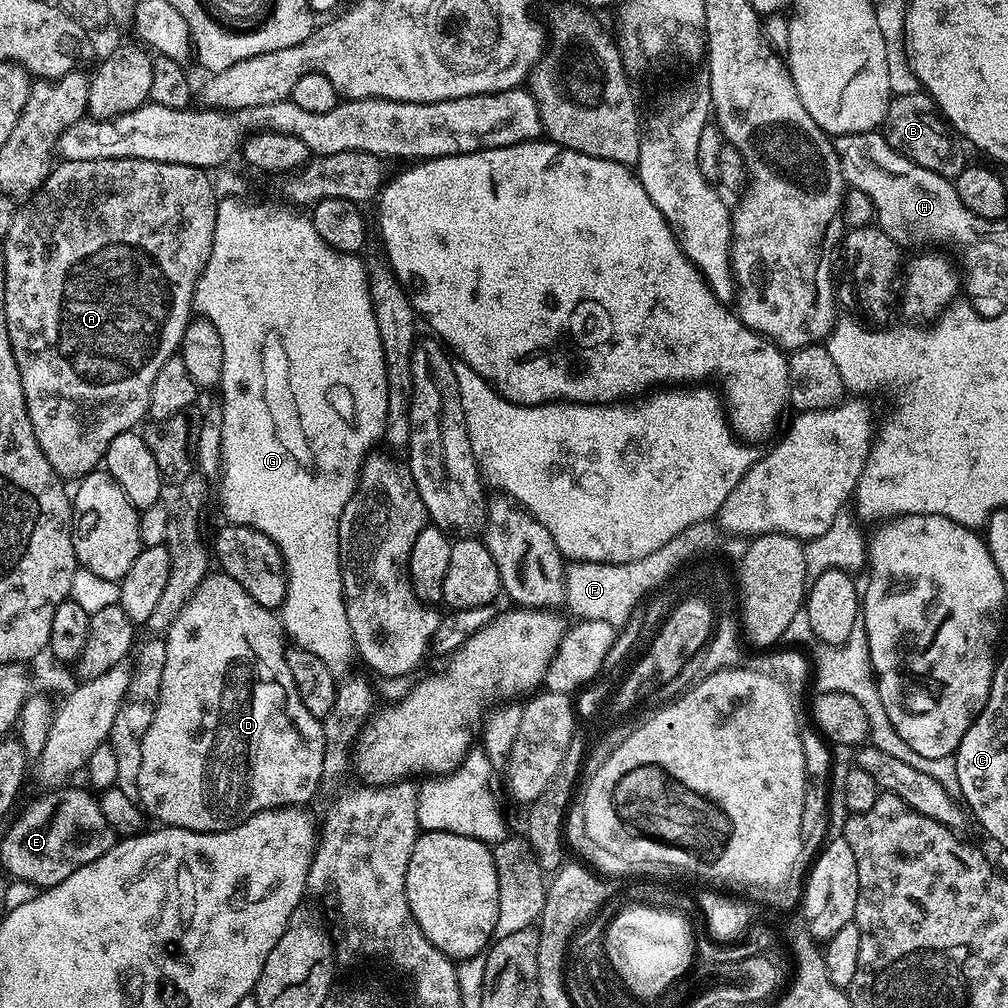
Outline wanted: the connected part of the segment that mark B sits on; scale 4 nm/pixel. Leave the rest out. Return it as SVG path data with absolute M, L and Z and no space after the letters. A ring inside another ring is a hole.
M923 90L892 96L882 125L882 135L895 152L910 158L910 162L918 166L926 166L926 170L934 170L934 174L947 180L955 181L956 176L962 174L966 167L964 152L956 145L957 137L953 129L940 115L931 96Z

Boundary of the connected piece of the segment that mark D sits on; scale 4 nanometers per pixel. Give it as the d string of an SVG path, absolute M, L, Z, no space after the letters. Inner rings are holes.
M213 571L205 576L204 581L193 590L193 594L181 606L172 624L169 626L166 639L165 665L162 666L160 693L156 702L156 713L142 738L142 767L138 769L138 803L149 817L152 816L161 825L170 828L185 828L191 832L221 832L227 828L241 824L259 812L271 808L287 808L304 806L316 792L320 779L326 776L324 771L324 725L306 706L302 706L302 698L298 698L298 686L294 686L294 678L290 674L288 654L286 651L286 633L271 608L258 606L234 578L224 572Z

